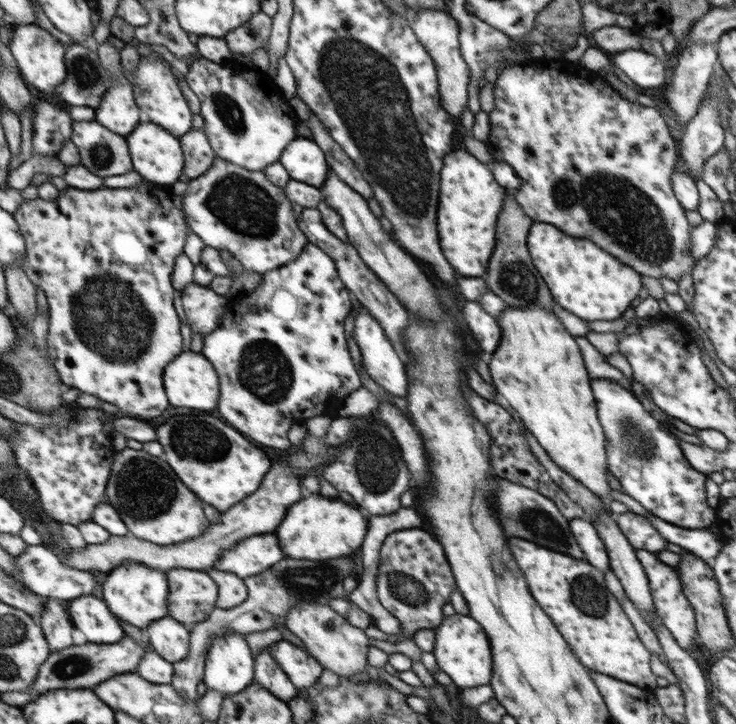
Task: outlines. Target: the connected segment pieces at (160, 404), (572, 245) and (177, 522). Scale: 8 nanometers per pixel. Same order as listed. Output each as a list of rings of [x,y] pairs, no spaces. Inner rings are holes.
[[[143,179],[140,185],[131,188],[109,188],[102,187],[96,190],[86,190],[76,187],[60,190],[58,199],[46,201],[38,197],[20,204],[14,212],[18,224],[26,237],[29,246],[29,266],[25,268],[30,281],[36,289],[45,294],[49,306],[49,331],[47,334],[47,345],[49,358],[59,374],[64,386],[81,390],[83,393],[97,396],[99,400],[110,402],[118,408],[119,414],[114,417],[112,424],[114,429],[123,434],[127,439],[138,440],[138,442],[150,442],[157,440],[157,432],[154,424],[154,416],[160,416],[168,408],[168,397],[165,393],[163,383],[163,372],[166,365],[174,360],[186,349],[187,335],[183,330],[180,318],[174,307],[174,286],[172,286],[175,258],[183,252],[188,230],[183,210],[172,203],[172,192],[170,185],[156,184]]]
[[[534,223],[528,234],[528,250],[536,270],[546,280],[554,300],[568,312],[584,320],[616,320],[638,298],[643,288],[642,278],[630,266],[598,248],[590,240],[578,240],[553,224]]]
[[[126,447],[116,454],[109,479],[108,498],[108,503],[122,516],[126,527],[136,538],[162,547],[198,538],[210,527],[198,496],[178,480],[164,458],[151,456],[143,449]]]

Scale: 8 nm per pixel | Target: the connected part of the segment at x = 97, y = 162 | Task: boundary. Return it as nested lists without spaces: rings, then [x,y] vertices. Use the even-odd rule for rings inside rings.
[[[96,120],[74,121],[70,138],[78,148],[81,164],[92,174],[104,178],[133,170],[128,138],[112,132]]]

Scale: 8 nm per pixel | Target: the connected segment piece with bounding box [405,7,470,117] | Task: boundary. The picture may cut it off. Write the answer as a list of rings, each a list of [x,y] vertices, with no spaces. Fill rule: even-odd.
[[[408,7],[405,19],[412,28],[419,44],[430,54],[438,76],[438,90],[441,96],[442,106],[453,117],[458,116],[467,107],[470,83],[470,70],[459,50],[459,28],[456,20],[448,16],[446,12],[438,10],[412,10]]]

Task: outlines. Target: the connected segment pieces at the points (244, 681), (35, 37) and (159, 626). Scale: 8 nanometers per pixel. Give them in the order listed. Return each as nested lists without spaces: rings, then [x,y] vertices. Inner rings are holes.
[[[227,632],[225,636],[212,638],[213,644],[207,650],[203,665],[203,683],[209,690],[221,692],[221,694],[238,694],[255,680],[254,659],[250,653],[250,647],[246,643],[246,635],[237,632]]]
[[[15,25],[14,36],[8,49],[13,54],[15,62],[26,84],[44,92],[54,92],[54,88],[66,79],[66,64],[64,64],[64,46],[38,25]]]
[[[171,617],[162,618],[145,628],[149,644],[164,660],[174,664],[188,656],[189,631]]]

